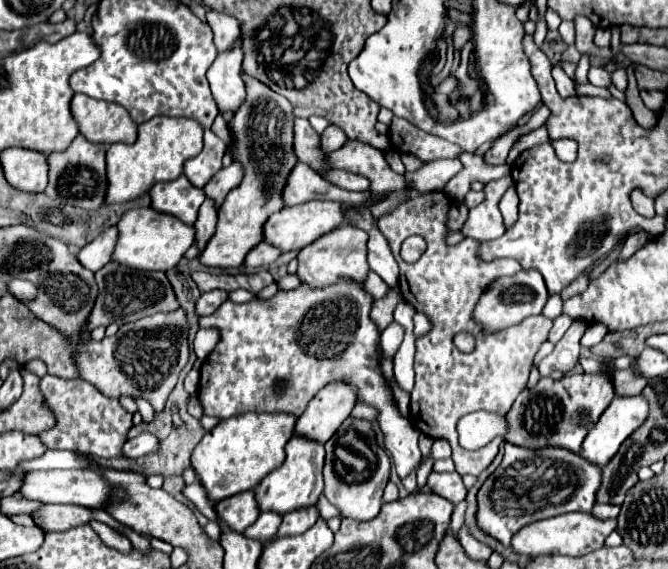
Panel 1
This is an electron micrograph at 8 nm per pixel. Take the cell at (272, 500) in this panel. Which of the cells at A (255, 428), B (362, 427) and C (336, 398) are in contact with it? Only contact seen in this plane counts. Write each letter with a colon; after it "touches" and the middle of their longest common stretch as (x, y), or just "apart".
A: touches (277, 466)
B: touches (323, 467)
C: touches (308, 439)

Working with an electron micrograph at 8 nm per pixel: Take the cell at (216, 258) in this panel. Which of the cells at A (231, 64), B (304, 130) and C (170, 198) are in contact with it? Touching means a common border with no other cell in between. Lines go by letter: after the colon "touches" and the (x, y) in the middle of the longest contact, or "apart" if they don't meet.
A: touches (245, 92)
B: touches (292, 141)
C: apart

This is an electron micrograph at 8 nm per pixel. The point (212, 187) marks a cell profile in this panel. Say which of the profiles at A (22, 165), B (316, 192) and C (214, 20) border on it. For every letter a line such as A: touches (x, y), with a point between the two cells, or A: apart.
A: apart
B: apart
C: apart

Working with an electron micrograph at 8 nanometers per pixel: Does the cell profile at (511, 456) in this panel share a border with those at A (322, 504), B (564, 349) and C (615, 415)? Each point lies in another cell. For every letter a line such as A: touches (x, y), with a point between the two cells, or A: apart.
A: apart
B: apart
C: touches (588, 461)

